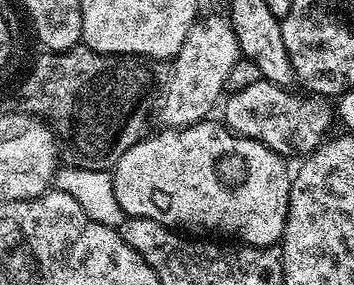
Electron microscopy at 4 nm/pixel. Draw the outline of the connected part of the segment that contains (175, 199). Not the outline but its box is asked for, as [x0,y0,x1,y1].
[113,120,292,246]

